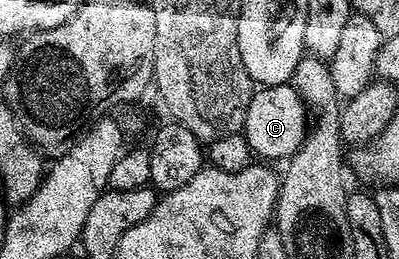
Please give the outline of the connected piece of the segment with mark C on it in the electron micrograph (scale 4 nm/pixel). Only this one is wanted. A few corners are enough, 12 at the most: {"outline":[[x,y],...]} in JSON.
{"outline":[[290,83],[259,86],[241,134],[259,160],[302,148],[308,112]]}

